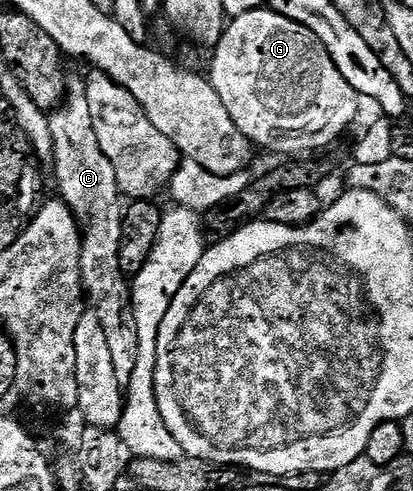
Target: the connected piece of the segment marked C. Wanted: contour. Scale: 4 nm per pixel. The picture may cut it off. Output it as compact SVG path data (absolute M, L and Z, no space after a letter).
M69 78L68 94L62 105L50 115L50 133L54 137L54 168L56 167L56 183L60 186L59 198L72 210L77 223L82 228L80 240L80 268L84 278L84 287L90 298L93 310L102 321L102 329L106 332L110 353L113 354L114 373L118 373L120 386L127 389L134 377L134 365L138 365L138 321L134 317L132 289L129 276L122 273L120 250L122 249L122 225L124 224L125 204L120 204L122 192L118 185L118 177L114 177L114 165L110 165L110 157L102 153L102 145L98 145L98 133L94 133L94 121L90 117L90 101L86 101L85 80Z

